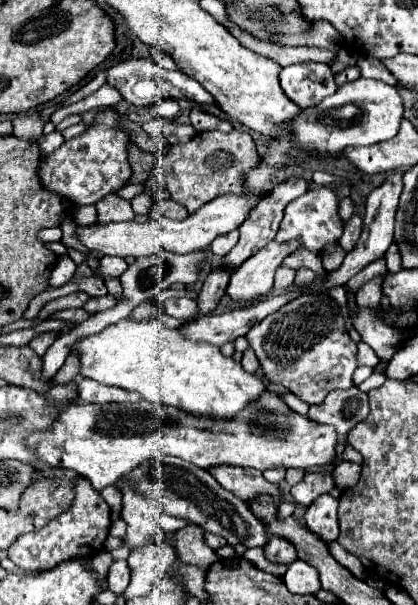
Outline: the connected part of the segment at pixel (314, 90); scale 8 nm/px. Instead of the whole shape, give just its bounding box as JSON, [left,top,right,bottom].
[280,62,334,108]

